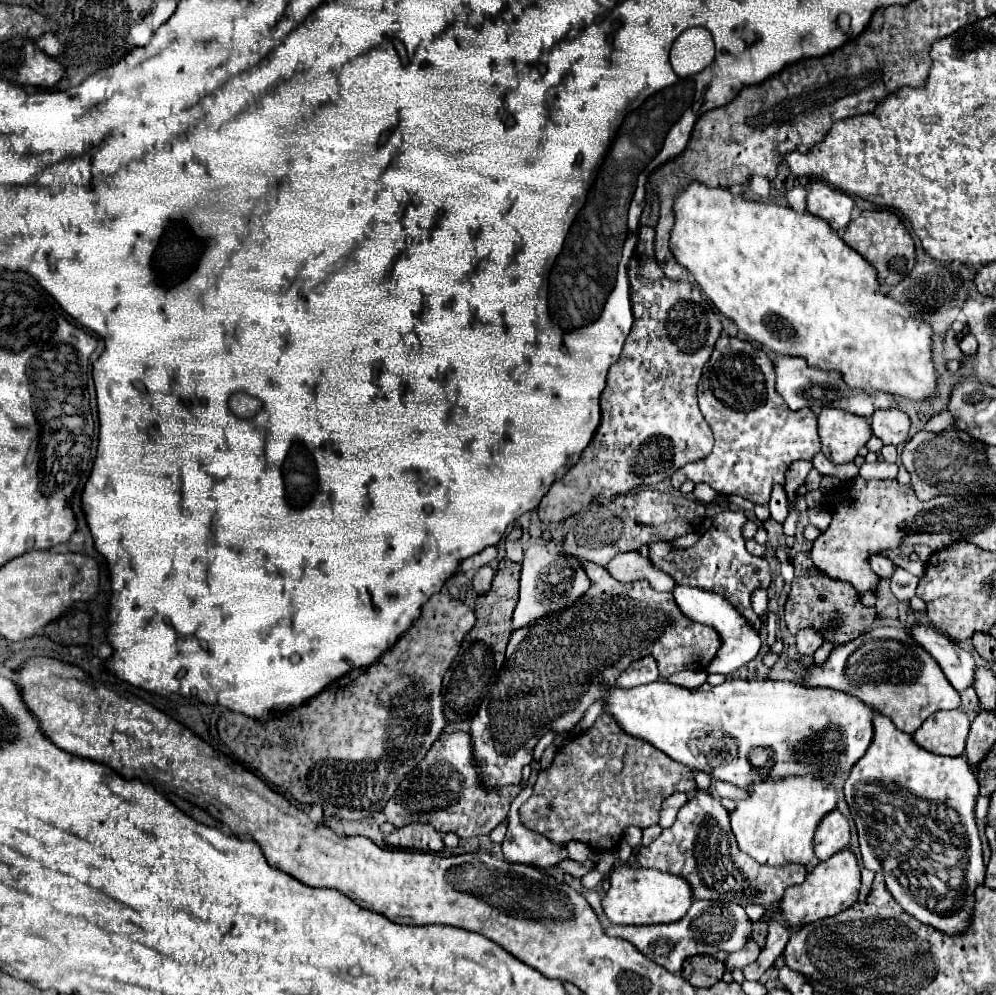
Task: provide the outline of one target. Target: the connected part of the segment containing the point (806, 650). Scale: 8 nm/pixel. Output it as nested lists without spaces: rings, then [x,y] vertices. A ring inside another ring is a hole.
[[[801,629],[795,635],[795,641],[797,641],[797,649],[801,655],[813,655],[821,647],[823,635],[815,629]]]

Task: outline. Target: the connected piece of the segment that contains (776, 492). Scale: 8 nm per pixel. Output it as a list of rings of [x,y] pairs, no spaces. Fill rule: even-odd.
[[[773,485],[771,489],[771,499],[769,499],[769,511],[771,511],[771,519],[775,519],[777,523],[783,523],[787,519],[787,495],[783,485]]]

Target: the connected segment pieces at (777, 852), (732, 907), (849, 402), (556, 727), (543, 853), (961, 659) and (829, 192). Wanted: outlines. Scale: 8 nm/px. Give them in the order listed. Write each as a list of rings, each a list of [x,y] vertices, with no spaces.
[[[791,775],[779,781],[749,785],[747,791],[749,799],[737,801],[737,807],[729,813],[739,849],[765,865],[807,865],[815,857],[813,837],[819,821],[837,807],[835,787],[821,775]]]
[[[693,901],[689,913],[677,921],[667,925],[647,925],[647,927],[627,927],[627,925],[611,925],[605,933],[609,937],[619,937],[633,943],[639,953],[657,965],[665,967],[671,973],[679,973],[681,965],[687,957],[693,955],[717,955],[717,951],[739,951],[747,943],[751,935],[751,921],[745,915],[745,909],[731,901]]]
[[[775,357],[773,369],[775,369],[775,389],[783,397],[783,401],[787,403],[787,407],[791,411],[799,411],[803,407],[809,407],[809,409],[813,409],[815,415],[819,415],[823,407],[841,407],[849,413],[871,417],[873,411],[877,411],[877,409],[895,407],[895,399],[891,395],[877,393],[877,395],[869,397],[861,389],[847,387],[843,383],[843,379],[839,377],[839,373],[829,373],[829,371],[825,373],[821,369],[813,369],[801,357]]]
[[[583,561],[581,565],[591,581],[589,591],[579,597],[579,601],[575,601],[571,609],[565,607],[557,613],[549,613],[547,617],[535,621],[535,625],[513,631],[507,645],[507,657],[501,669],[501,677],[497,677],[497,683],[487,695],[487,701],[483,701],[483,705],[471,719],[473,753],[479,763],[481,783],[487,789],[501,785],[519,785],[521,771],[533,761],[533,747],[543,737],[543,733],[571,731],[583,717],[585,709],[593,701],[601,699],[603,685],[611,685],[631,661],[651,655],[659,665],[659,675],[667,679],[669,675],[683,669],[703,671],[721,645],[717,631],[685,617],[673,601],[671,593],[657,593],[647,581],[617,583],[603,567],[597,567],[589,561]]]
[[[535,771],[529,777],[529,787],[523,789],[509,811],[509,827],[507,827],[507,835],[501,843],[503,847],[503,859],[509,863],[523,863],[523,865],[531,865],[531,867],[553,867],[559,861],[563,861],[567,857],[567,847],[565,845],[555,845],[549,839],[541,837],[539,833],[529,831],[527,827],[523,827],[523,823],[519,821],[519,807],[531,797],[531,785],[537,779]]]
[[[911,625],[911,637],[915,637],[917,645],[923,645],[927,653],[939,663],[941,671],[945,673],[947,681],[957,689],[963,691],[973,685],[973,671],[975,661],[969,651],[965,651],[957,641],[951,641],[947,635],[931,629],[929,625]]]
[[[815,181],[807,189],[807,211],[827,221],[835,231],[839,231],[845,229],[851,219],[853,199],[823,181]]]

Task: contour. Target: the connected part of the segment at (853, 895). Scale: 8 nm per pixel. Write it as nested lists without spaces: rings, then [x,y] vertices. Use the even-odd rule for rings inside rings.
[[[843,849],[831,859],[821,861],[801,885],[789,887],[783,895],[783,901],[779,903],[779,911],[789,927],[803,927],[811,921],[821,921],[849,909],[857,901],[859,885],[861,869],[857,865],[857,857],[851,853],[851,849]]]

